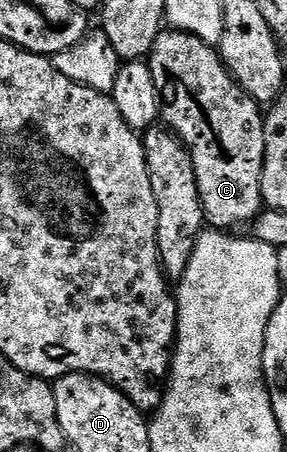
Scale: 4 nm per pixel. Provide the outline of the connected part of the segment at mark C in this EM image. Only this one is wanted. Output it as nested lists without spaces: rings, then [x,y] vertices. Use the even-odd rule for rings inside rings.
[[[163,31],[155,39],[147,64],[151,75],[155,75],[155,87],[161,96],[160,120],[189,148],[206,222],[217,231],[237,231],[240,225],[257,221],[263,212],[265,118],[262,106],[233,78],[220,52],[190,33]]]

